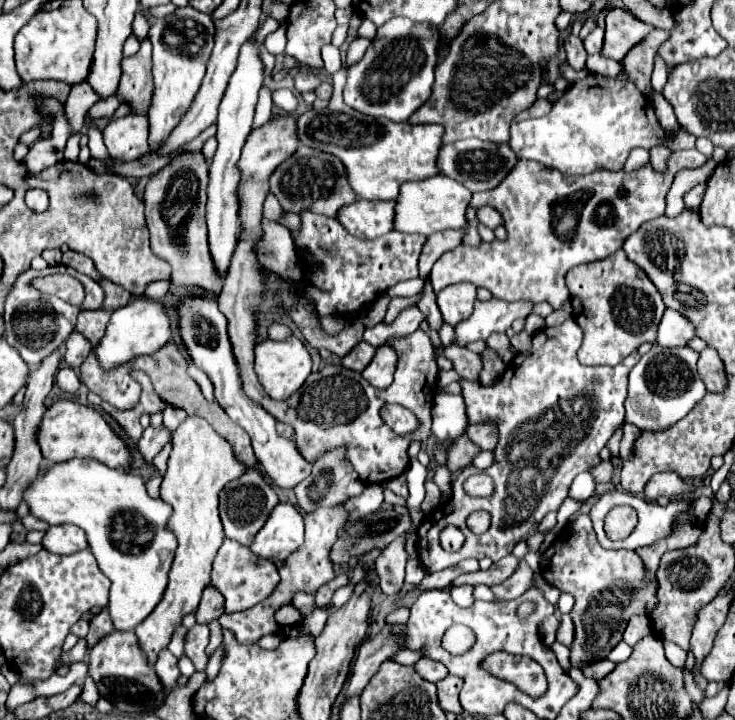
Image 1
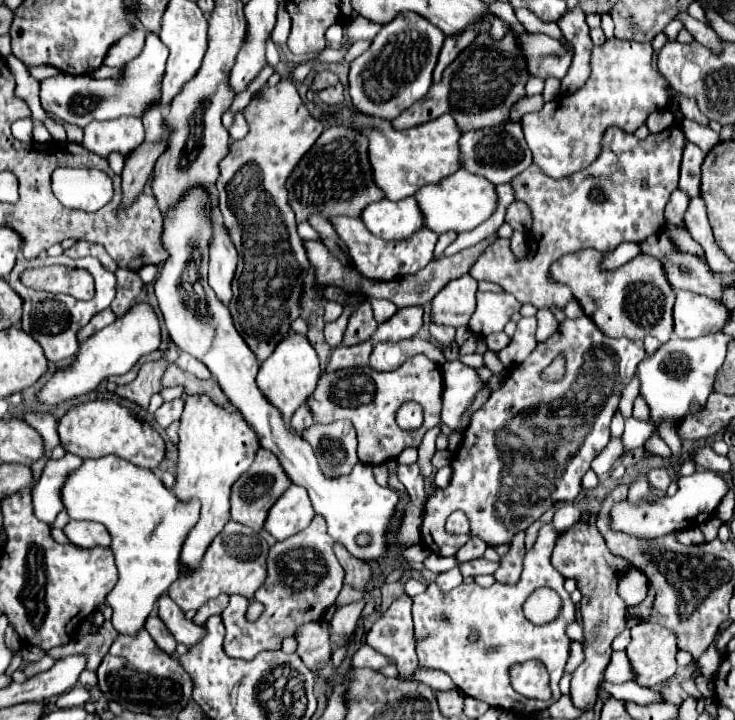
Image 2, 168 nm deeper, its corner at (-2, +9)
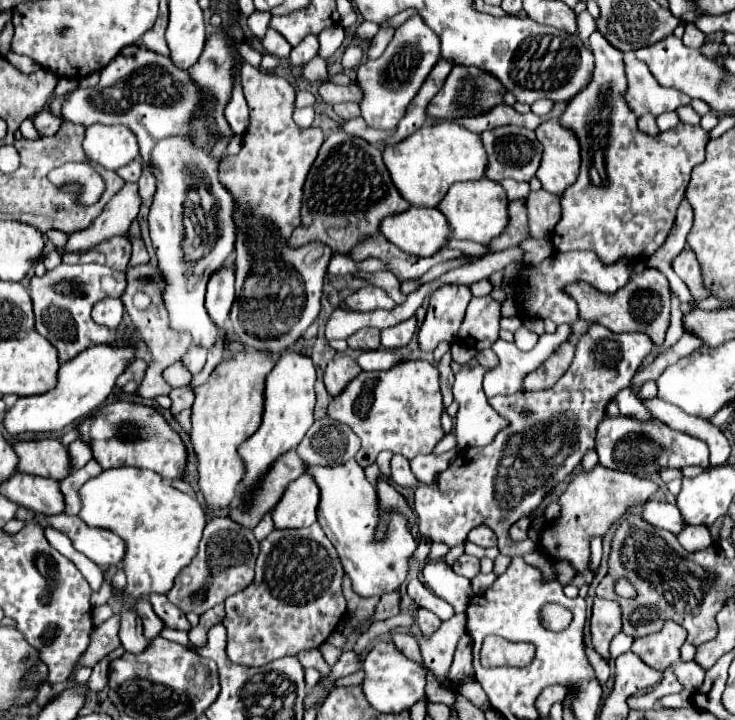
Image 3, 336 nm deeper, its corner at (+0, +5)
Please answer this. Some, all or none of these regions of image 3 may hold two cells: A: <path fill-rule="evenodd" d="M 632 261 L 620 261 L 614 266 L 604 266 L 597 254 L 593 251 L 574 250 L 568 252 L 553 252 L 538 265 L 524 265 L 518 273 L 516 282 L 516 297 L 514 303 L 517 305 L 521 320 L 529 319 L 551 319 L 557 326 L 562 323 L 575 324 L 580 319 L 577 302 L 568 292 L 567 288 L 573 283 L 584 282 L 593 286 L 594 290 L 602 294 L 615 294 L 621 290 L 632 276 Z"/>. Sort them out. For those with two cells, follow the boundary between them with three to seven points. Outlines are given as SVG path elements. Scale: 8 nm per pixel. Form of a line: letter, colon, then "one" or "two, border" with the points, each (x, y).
A: one

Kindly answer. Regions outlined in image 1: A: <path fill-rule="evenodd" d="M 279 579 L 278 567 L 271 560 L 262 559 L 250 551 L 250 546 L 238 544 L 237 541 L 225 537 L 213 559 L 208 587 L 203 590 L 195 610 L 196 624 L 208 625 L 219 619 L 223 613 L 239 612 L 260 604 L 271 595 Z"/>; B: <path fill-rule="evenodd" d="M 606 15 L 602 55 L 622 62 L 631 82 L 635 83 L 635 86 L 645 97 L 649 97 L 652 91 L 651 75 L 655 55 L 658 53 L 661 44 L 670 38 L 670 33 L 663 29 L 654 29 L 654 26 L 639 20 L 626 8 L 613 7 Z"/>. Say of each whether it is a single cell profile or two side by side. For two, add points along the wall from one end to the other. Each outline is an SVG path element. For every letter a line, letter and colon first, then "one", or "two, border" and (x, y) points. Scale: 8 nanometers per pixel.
A: two, border (208, 586), (211, 585), (224, 599), (225, 612)
B: two, border (654, 30), (624, 56), (623, 62)

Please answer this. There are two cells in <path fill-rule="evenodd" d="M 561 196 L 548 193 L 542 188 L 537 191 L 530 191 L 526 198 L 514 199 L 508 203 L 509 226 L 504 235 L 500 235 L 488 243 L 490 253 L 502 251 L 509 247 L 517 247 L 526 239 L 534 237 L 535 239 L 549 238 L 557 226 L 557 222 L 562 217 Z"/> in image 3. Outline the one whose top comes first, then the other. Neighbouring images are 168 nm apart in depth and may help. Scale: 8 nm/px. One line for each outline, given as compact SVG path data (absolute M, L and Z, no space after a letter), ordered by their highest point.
M542 188L530 191L526 197L531 238L549 238L562 217L561 196Z
M526 198L514 199L508 203L509 226L504 235L488 243L490 253L517 247L521 242L531 238Z

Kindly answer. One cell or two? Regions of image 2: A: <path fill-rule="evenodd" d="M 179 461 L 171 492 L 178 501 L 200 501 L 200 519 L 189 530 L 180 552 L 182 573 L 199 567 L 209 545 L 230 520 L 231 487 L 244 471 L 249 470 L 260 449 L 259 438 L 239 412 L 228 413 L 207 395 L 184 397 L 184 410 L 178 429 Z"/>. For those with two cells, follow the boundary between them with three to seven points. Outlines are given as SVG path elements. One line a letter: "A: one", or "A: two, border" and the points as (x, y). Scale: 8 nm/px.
A: one

